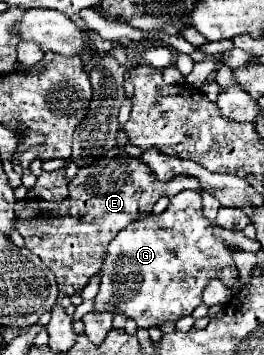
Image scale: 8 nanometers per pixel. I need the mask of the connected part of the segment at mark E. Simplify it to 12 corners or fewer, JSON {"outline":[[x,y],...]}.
{"outline":[[110,149],[80,167],[62,203],[16,201],[24,247],[74,295],[104,249],[162,195],[158,181]]}

